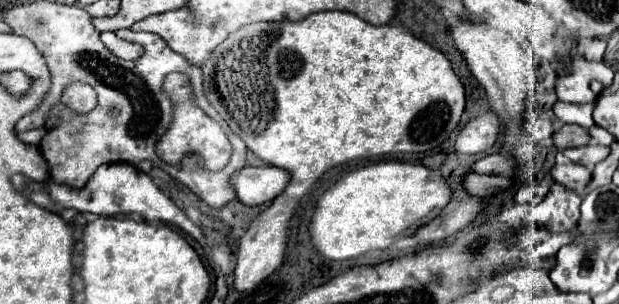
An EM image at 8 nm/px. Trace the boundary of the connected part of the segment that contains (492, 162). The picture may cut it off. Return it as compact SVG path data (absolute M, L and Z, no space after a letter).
M490 154L474 162L472 170L478 174L510 174L516 168L516 160L506 154Z

